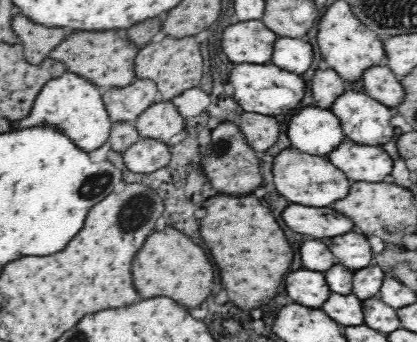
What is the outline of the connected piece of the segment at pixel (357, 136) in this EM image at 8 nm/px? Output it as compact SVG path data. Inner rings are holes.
M345 91L341 97L335 99L335 103L331 105L331 111L339 117L345 135L359 145L383 145L383 143L389 143L393 137L393 127L389 125L389 121L393 117L391 108L372 97L367 97L365 93Z

